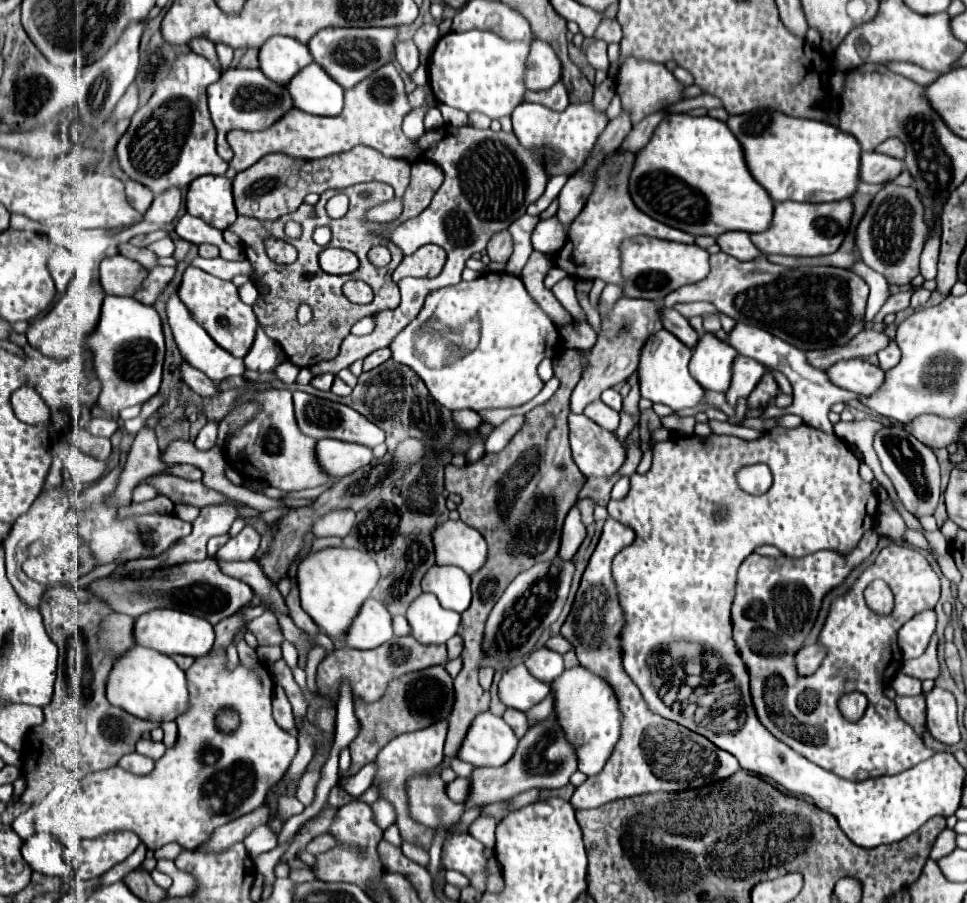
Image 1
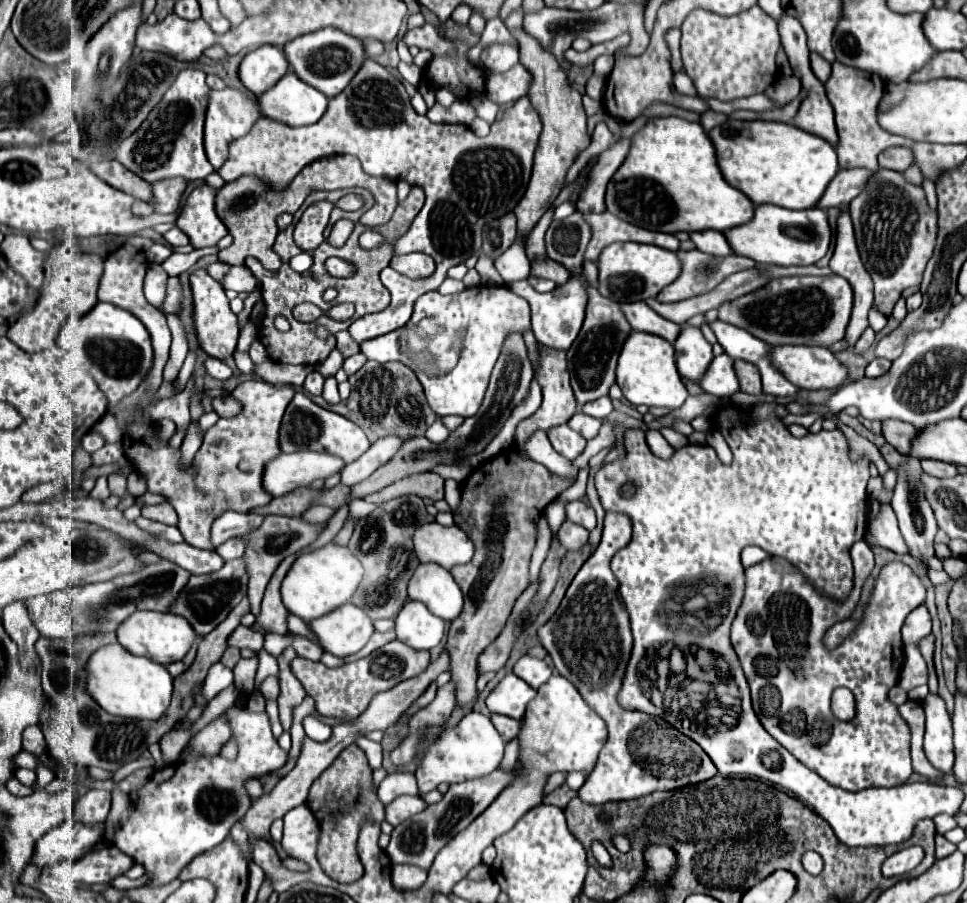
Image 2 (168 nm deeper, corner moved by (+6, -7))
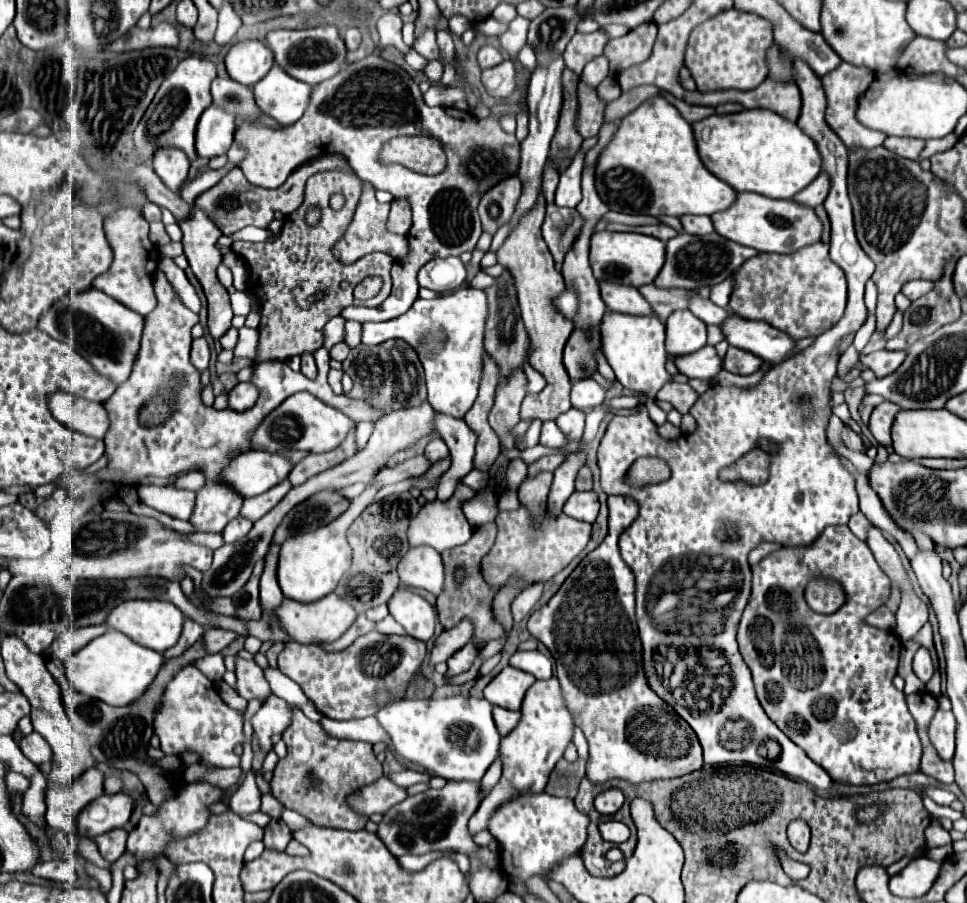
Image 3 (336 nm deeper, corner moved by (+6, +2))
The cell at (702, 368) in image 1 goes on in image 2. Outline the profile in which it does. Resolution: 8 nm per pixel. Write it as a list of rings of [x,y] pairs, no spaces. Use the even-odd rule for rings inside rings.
[[[684,327],[682,335],[678,337],[680,339],[676,339],[674,343],[678,371],[684,379],[690,379],[692,383],[698,385],[714,359],[712,345],[696,327]]]

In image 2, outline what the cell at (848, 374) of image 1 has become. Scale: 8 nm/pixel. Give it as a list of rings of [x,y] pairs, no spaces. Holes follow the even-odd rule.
[[[774,347],[778,365],[802,389],[838,389],[848,381],[848,369],[824,347]]]

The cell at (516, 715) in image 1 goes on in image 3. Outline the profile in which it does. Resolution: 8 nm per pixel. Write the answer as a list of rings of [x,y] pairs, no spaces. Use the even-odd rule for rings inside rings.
[[[494,706],[494,722],[496,722],[496,728],[498,728],[500,736],[506,736],[506,734],[510,734],[518,726],[520,712],[512,712],[512,710]]]

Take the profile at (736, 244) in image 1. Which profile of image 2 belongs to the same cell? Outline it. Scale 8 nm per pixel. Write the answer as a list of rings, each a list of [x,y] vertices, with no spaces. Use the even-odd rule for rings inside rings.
[[[698,231],[698,235],[690,235],[690,239],[696,243],[696,247],[702,253],[708,253],[708,255],[714,255],[714,257],[734,255],[732,247],[728,245],[726,237],[720,231]]]

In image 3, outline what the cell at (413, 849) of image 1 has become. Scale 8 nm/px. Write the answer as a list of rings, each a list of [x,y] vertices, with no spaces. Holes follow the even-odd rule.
[[[448,782],[442,790],[428,788],[416,796],[408,796],[400,804],[392,806],[380,820],[376,836],[384,842],[384,846],[396,856],[404,854],[426,854],[432,850],[458,850],[468,856],[476,856],[484,866],[490,869],[499,867],[499,855],[488,848],[480,848],[472,842],[468,832],[468,820],[476,812],[482,800],[478,782]]]

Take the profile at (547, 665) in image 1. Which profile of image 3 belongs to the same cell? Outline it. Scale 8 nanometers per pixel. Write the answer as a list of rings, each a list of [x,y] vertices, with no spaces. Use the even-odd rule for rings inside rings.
[[[538,650],[516,652],[510,658],[510,666],[518,668],[518,670],[524,670],[524,672],[530,672],[536,678],[550,678],[552,676],[552,662],[544,654],[540,654]]]

